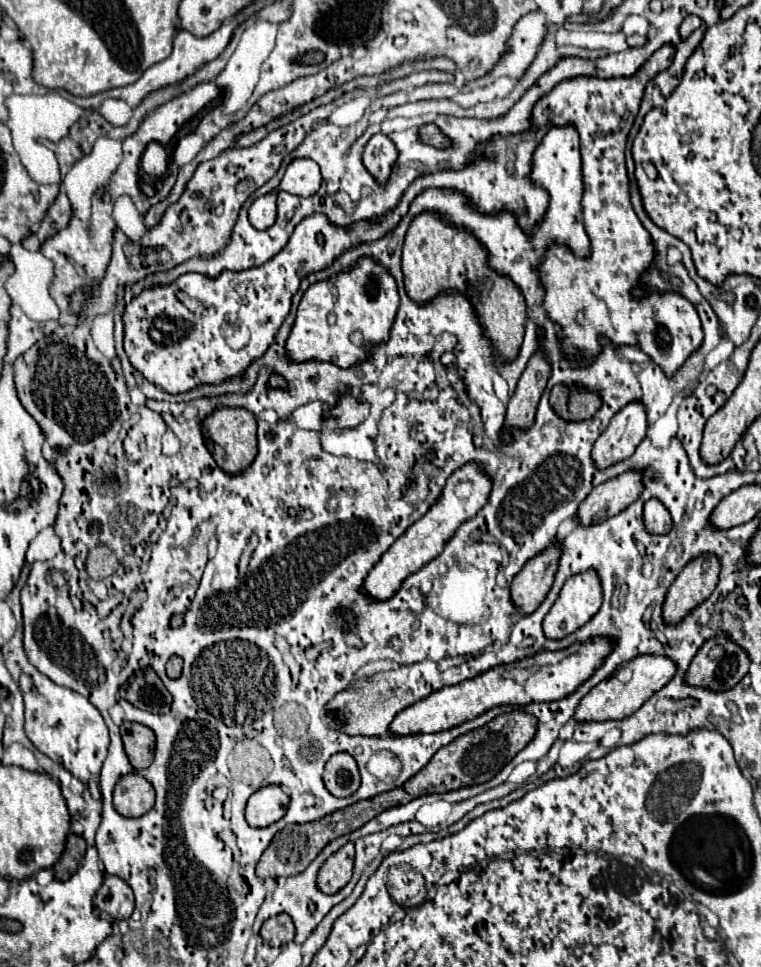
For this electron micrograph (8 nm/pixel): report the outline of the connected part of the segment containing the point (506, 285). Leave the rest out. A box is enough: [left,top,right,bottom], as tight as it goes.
[402,211,526,359]

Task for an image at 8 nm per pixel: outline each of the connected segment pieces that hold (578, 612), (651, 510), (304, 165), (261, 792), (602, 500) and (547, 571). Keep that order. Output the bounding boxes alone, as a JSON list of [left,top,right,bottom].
[[544,571,602,639],[644,499,672,535],[278,159,320,197],[246,785,290,827],[578,469,642,525],[510,539,560,613]]

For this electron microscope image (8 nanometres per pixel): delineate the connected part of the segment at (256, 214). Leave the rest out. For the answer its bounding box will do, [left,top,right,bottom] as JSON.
[248,193,277,230]

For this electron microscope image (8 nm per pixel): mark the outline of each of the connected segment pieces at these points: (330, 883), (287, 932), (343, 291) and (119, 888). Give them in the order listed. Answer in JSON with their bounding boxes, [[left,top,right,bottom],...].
[[318,843,354,893],[260,913,294,947],[286,257,400,367],[96,875,134,919]]

